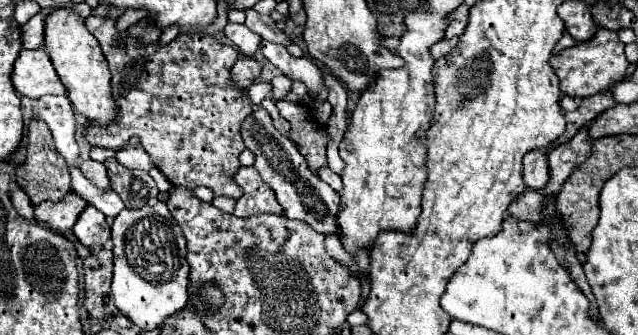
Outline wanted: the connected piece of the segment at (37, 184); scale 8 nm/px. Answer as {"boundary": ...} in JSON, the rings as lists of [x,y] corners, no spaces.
{"boundary":[[[31,119],[29,123],[29,135],[27,135],[27,155],[25,163],[17,167],[17,185],[29,195],[33,205],[39,205],[41,201],[61,201],[67,191],[71,189],[71,175],[69,175],[69,165],[63,157],[59,157],[59,151],[55,149],[51,131],[45,121],[41,119]]]}

